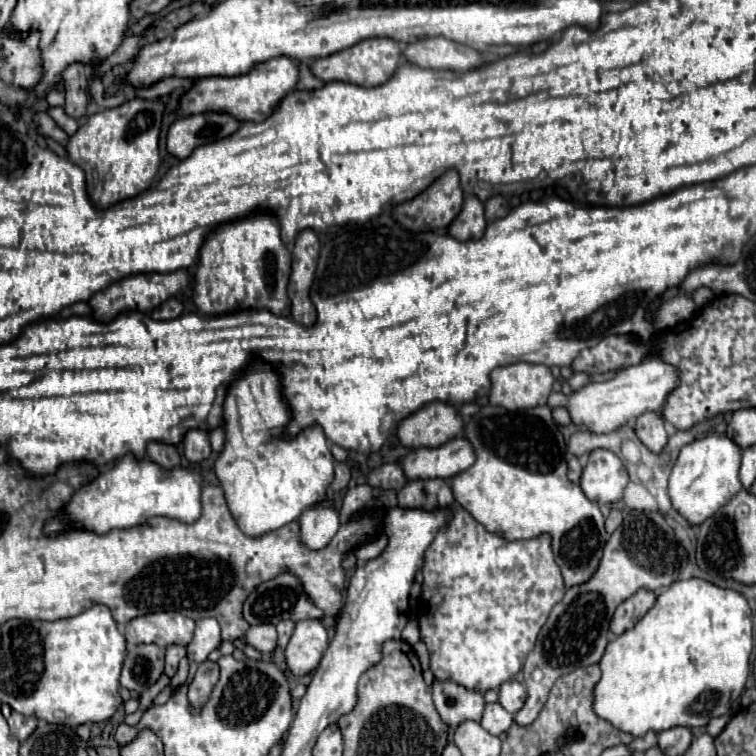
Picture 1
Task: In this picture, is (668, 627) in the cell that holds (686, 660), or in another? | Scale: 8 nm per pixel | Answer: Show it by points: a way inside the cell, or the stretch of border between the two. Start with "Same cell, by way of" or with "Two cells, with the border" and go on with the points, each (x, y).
Same cell, by way of (671, 653)

